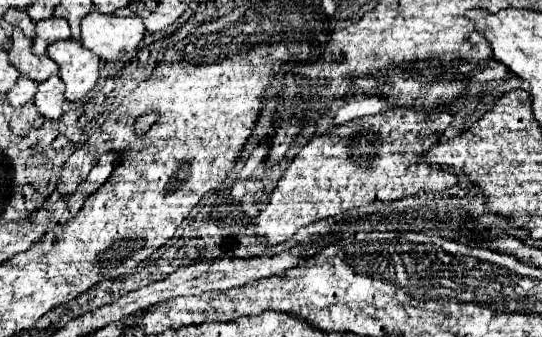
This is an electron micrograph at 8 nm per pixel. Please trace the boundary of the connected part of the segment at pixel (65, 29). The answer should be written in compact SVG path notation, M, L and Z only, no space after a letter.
M48 17L44 21L36 23L36 37L32 39L32 53L46 55L46 49L50 43L70 39L70 27L68 21L58 17Z

